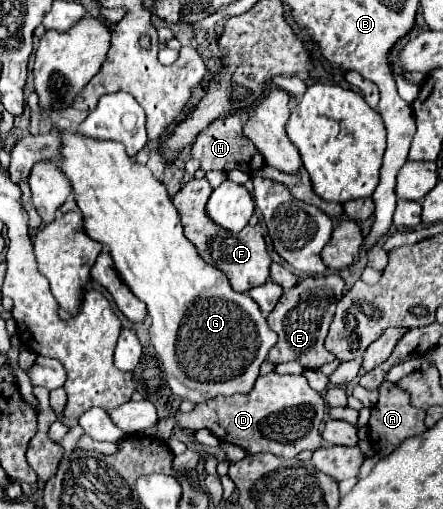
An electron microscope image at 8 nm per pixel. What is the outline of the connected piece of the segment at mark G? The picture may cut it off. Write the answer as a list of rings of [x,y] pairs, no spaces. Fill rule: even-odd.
[[[59,131],[59,137],[59,169],[67,175],[73,187],[75,203],[83,215],[83,229],[91,239],[109,247],[121,281],[131,289],[131,293],[135,293],[137,299],[145,301],[151,317],[149,337],[165,367],[167,383],[173,395],[201,403],[217,395],[249,393],[259,377],[259,365],[277,343],[277,335],[269,329],[267,317],[261,313],[259,305],[247,293],[233,291],[227,277],[199,257],[191,241],[183,235],[179,213],[175,211],[165,185],[153,177],[149,167],[127,157],[123,145],[115,141],[95,141],[69,131]]]

